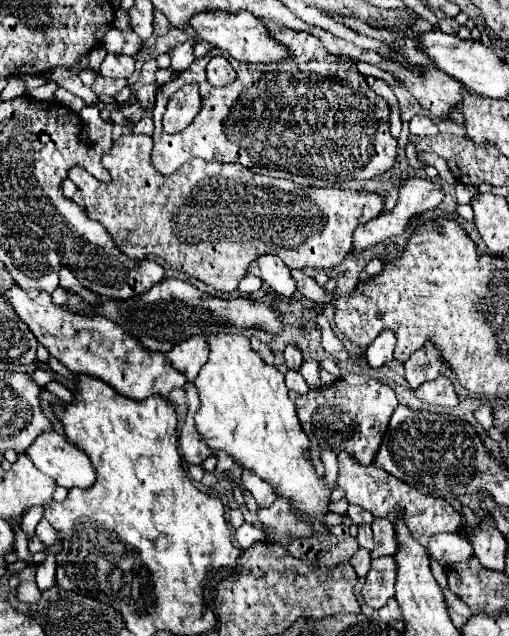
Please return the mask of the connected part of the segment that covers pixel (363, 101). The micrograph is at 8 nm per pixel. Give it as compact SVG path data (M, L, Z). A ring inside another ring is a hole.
M270 21L262 23L276 39L288 45L292 59L252 65L236 61L220 49L210 49L188 69L176 73L178 77L172 81L176 87L190 83L200 87L202 109L184 131L168 135L162 126L166 105L156 99L152 113L153 166L164 175L172 175L188 157L200 157L204 161L240 163L248 169L280 169L332 183L344 181L346 177L372 179L392 169L398 141L390 135L388 103L368 87L350 59L330 55L324 45L308 33L298 33ZM214 55L228 57L234 71L238 71L236 83L228 87L208 85L204 69Z

